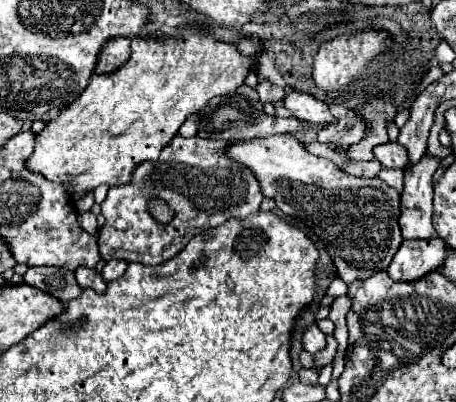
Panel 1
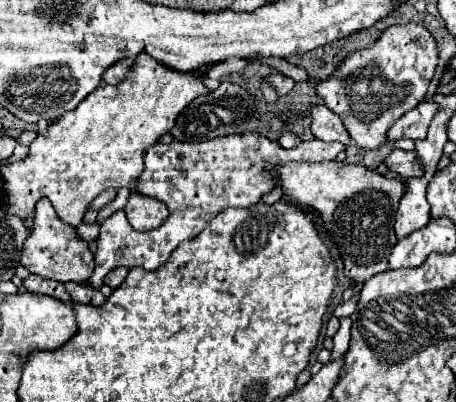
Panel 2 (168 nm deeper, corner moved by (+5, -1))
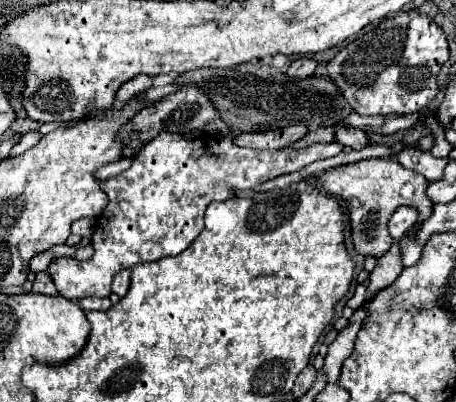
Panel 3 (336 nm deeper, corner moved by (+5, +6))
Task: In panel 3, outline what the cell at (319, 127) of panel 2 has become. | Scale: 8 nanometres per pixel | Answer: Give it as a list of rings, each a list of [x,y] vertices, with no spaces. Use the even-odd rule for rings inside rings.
[[[340,126],[338,132],[336,132],[336,140],[342,144],[342,146],[350,146],[352,150],[362,150],[370,144],[368,136],[364,130],[356,130],[356,128],[344,128]]]

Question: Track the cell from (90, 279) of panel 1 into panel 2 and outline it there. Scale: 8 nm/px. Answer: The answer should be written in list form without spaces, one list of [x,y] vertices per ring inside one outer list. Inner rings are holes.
[[[70,281],[70,283],[64,283],[68,293],[72,295],[72,303],[88,303],[88,305],[102,305],[104,303],[104,295],[100,291],[94,291],[94,287],[90,285],[84,285],[84,283],[76,283],[76,281]]]

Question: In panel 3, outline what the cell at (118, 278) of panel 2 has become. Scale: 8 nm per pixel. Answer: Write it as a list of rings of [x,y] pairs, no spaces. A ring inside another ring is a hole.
[[[122,270],[118,276],[114,276],[112,292],[116,292],[120,298],[124,298],[128,288],[130,288],[130,270]]]

